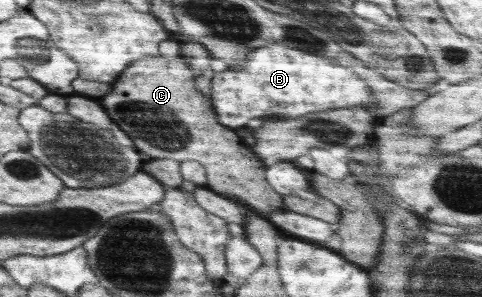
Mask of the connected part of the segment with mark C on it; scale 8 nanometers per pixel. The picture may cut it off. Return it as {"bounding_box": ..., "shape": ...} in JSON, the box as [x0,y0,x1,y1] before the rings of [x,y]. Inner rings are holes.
{"bounding_box":[102,56,284,219],"shape":[[[156,56],[132,62],[132,66],[128,66],[112,84],[112,92],[102,98],[102,106],[112,122],[116,122],[118,128],[132,138],[140,154],[150,156],[147,159],[198,160],[204,168],[208,168],[206,187],[211,191],[229,199],[236,198],[234,202],[250,207],[265,219],[275,210],[284,210],[281,195],[270,183],[266,184],[265,164],[250,152],[240,136],[218,124],[212,104],[194,88],[194,74],[182,60]],[[230,170],[246,178],[230,178]]]}

